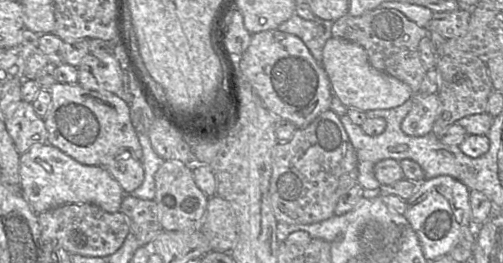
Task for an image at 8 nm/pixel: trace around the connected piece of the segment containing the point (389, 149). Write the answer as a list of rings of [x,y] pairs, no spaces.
[[[412,98],[395,108],[365,111],[367,119],[383,118],[386,120],[387,125],[384,132],[382,132],[377,136],[367,135],[362,130],[362,128],[359,125],[354,124],[346,114],[340,117],[340,120],[348,135],[348,138],[357,154],[358,184],[362,186],[364,190],[378,190],[380,188],[381,184],[375,178],[373,170],[374,165],[379,161],[385,159],[396,160],[397,158],[411,160],[412,158],[410,157],[401,157],[401,156],[408,156],[407,153],[409,150],[412,150],[413,153],[430,153],[430,149],[433,148],[440,148],[440,149],[449,148],[449,145],[441,143],[440,140],[432,133],[429,133],[424,136],[415,137],[415,136],[409,136],[401,130],[401,122],[409,113],[411,108],[412,108]]]

